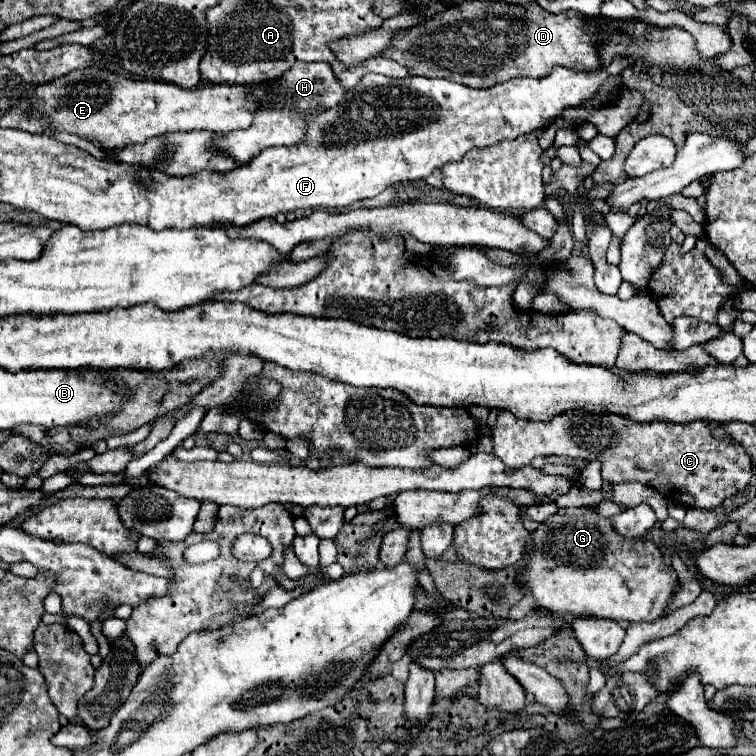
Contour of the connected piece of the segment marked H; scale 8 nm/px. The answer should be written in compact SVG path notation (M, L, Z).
M294 63L292 69L282 73L276 79L264 81L262 89L256 85L256 113L254 121L246 131L232 131L228 135L216 137L216 149L230 155L236 161L236 167L248 165L262 149L274 145L296 145L306 135L308 119L318 117L328 107L334 107L346 101L346 89L340 79L334 75L328 63Z

